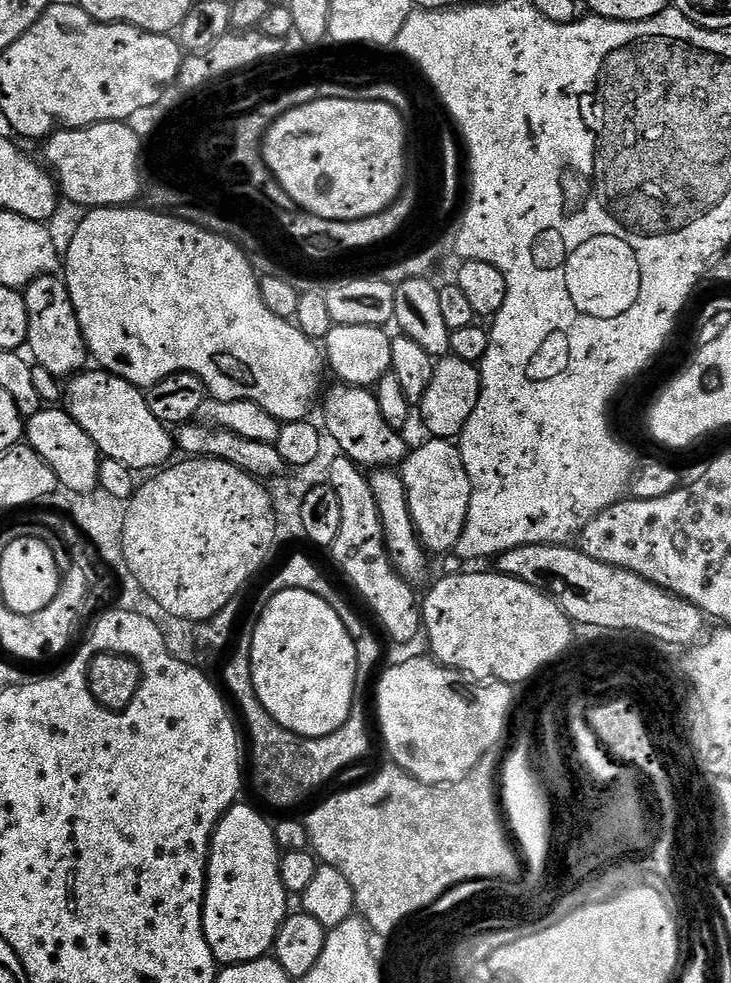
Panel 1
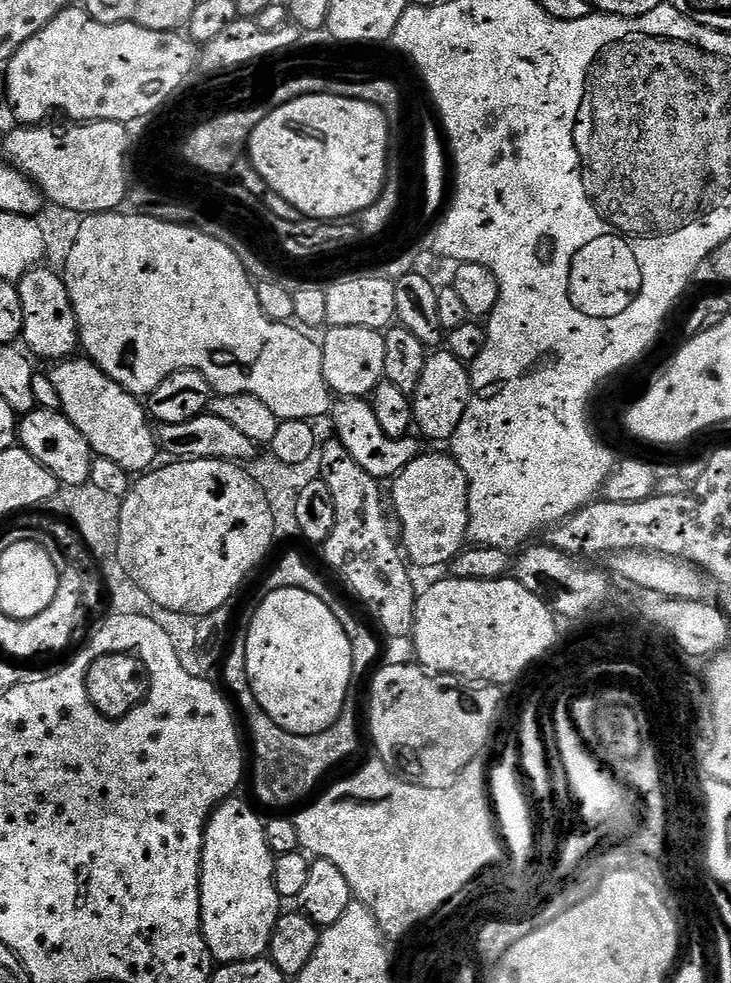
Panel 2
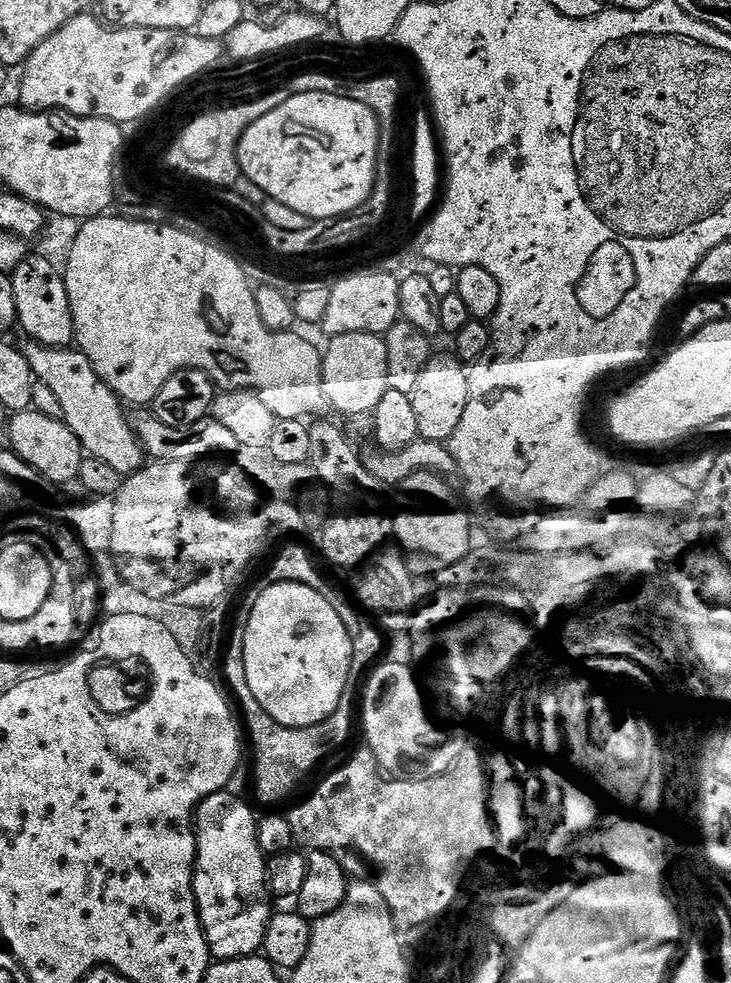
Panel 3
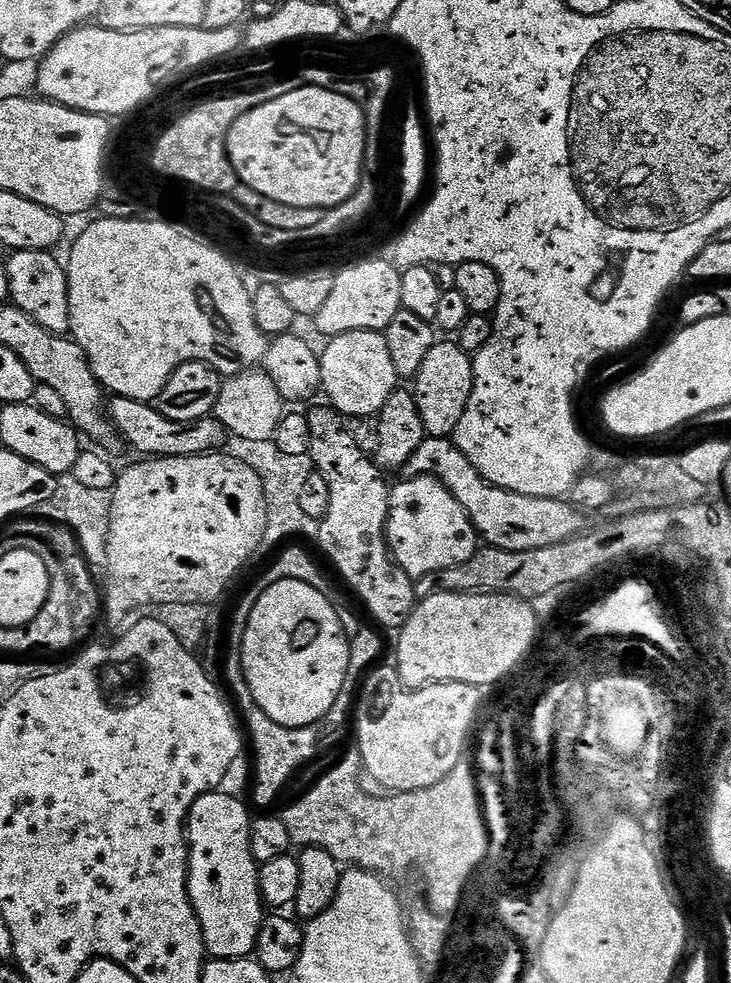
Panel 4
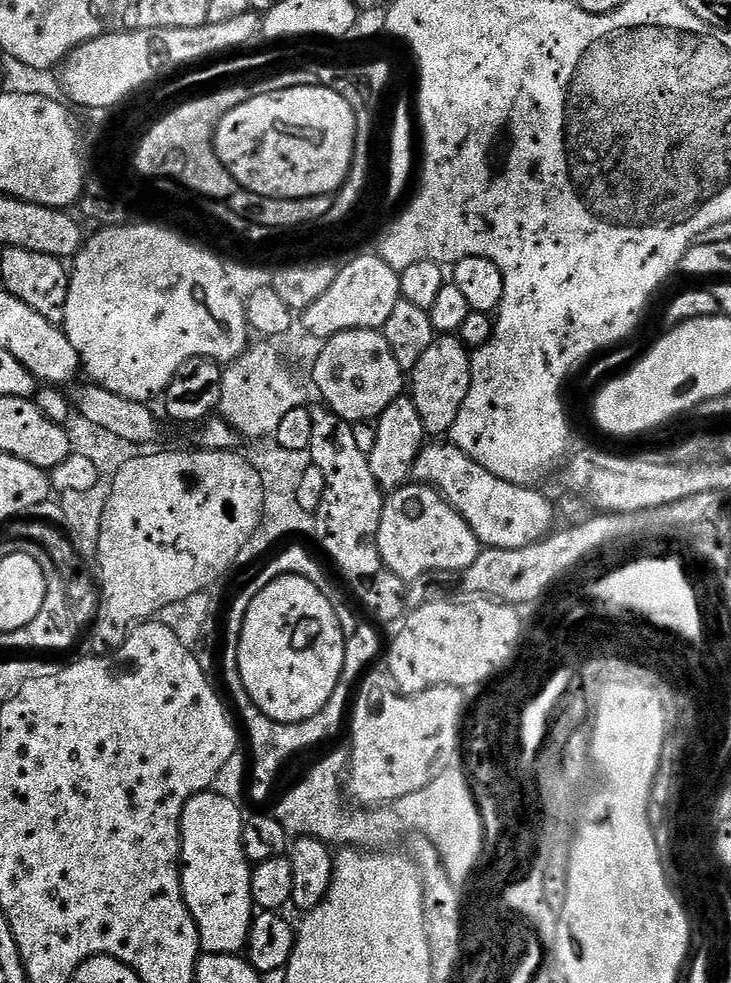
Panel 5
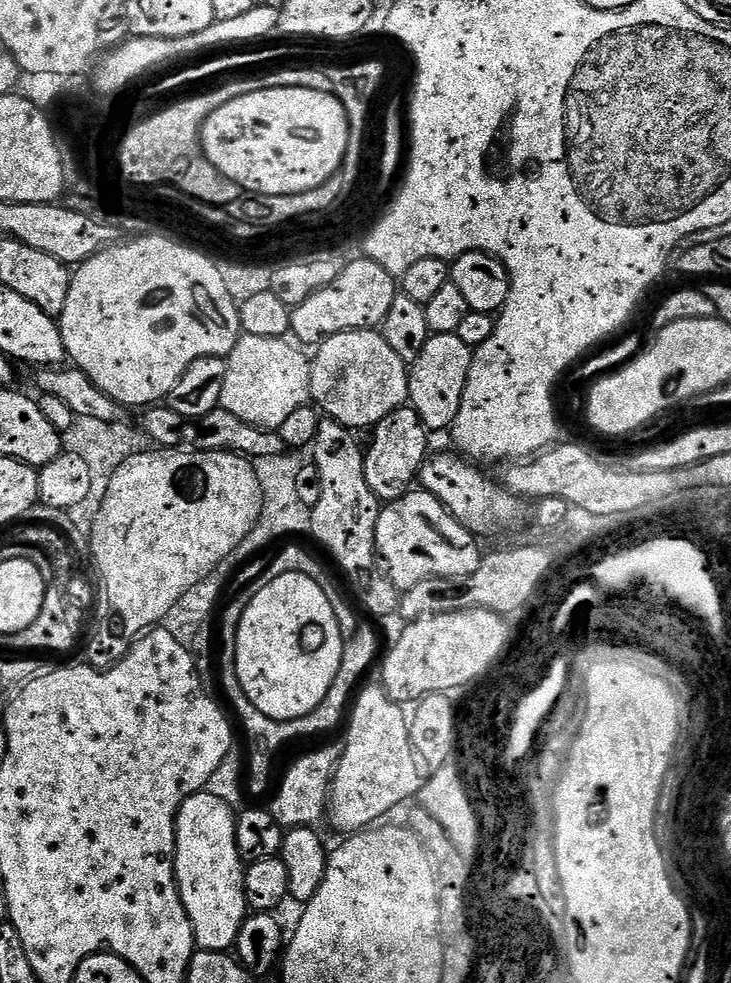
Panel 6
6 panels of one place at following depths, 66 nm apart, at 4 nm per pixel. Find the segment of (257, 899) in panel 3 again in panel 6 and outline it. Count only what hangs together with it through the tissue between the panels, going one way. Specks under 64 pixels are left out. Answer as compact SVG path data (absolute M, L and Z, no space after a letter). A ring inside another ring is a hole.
M207 790L195 792L176 815L176 888L192 923L197 949L201 952L228 952L235 949L236 939L250 915L244 889L244 860L238 854L234 808Z

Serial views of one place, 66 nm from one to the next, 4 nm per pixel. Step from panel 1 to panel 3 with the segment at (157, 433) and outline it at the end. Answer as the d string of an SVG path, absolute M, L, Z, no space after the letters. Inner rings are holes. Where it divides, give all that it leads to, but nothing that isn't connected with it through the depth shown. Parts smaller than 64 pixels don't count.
M25 339L22 351L26 362L30 362L33 377L39 383L50 386L51 392L62 405L64 423L74 430L78 442L91 459L106 462L127 478L146 463L146 453L136 431L132 428L129 413L123 412L122 401L111 386L92 368L86 354L75 347L46 348L36 340Z

